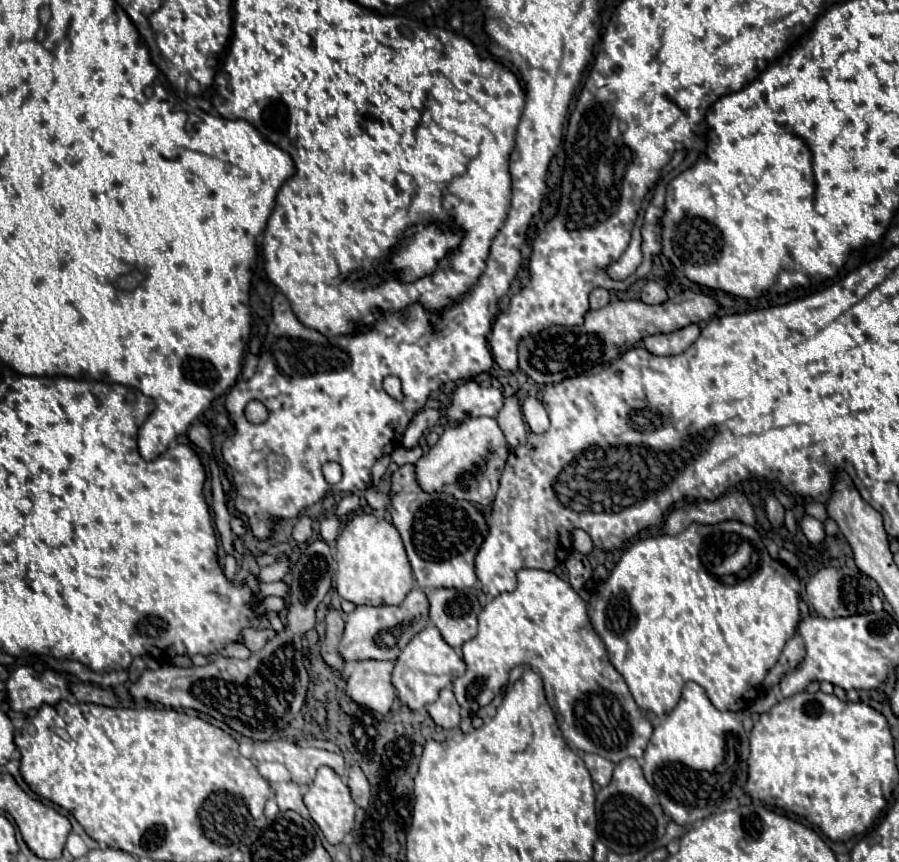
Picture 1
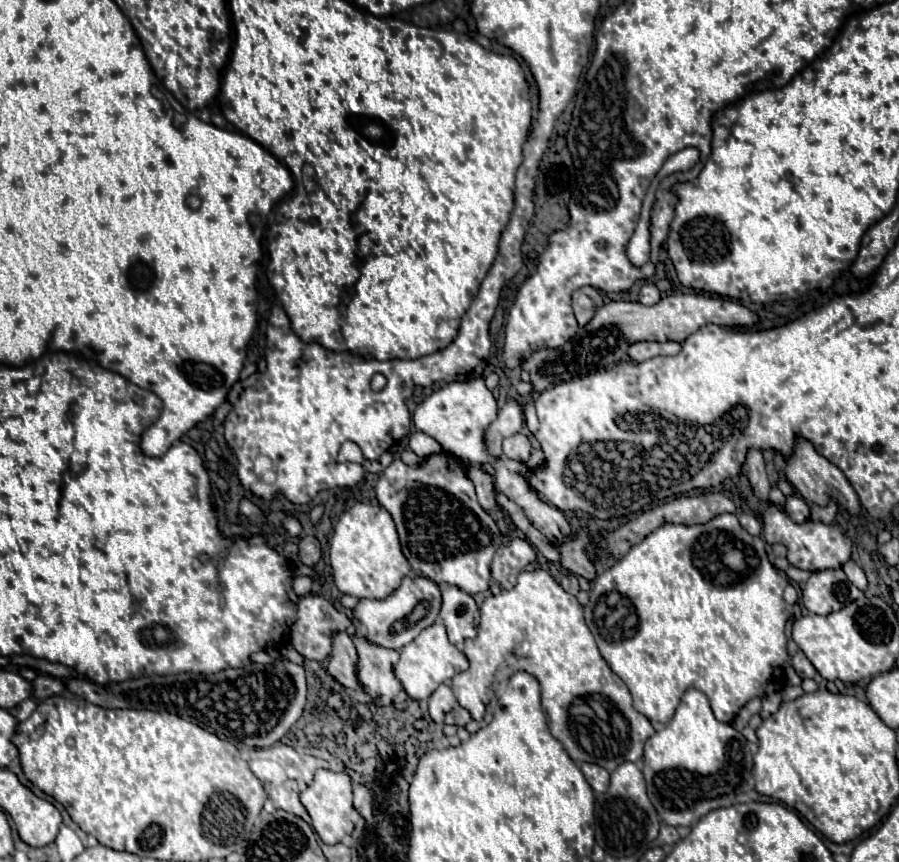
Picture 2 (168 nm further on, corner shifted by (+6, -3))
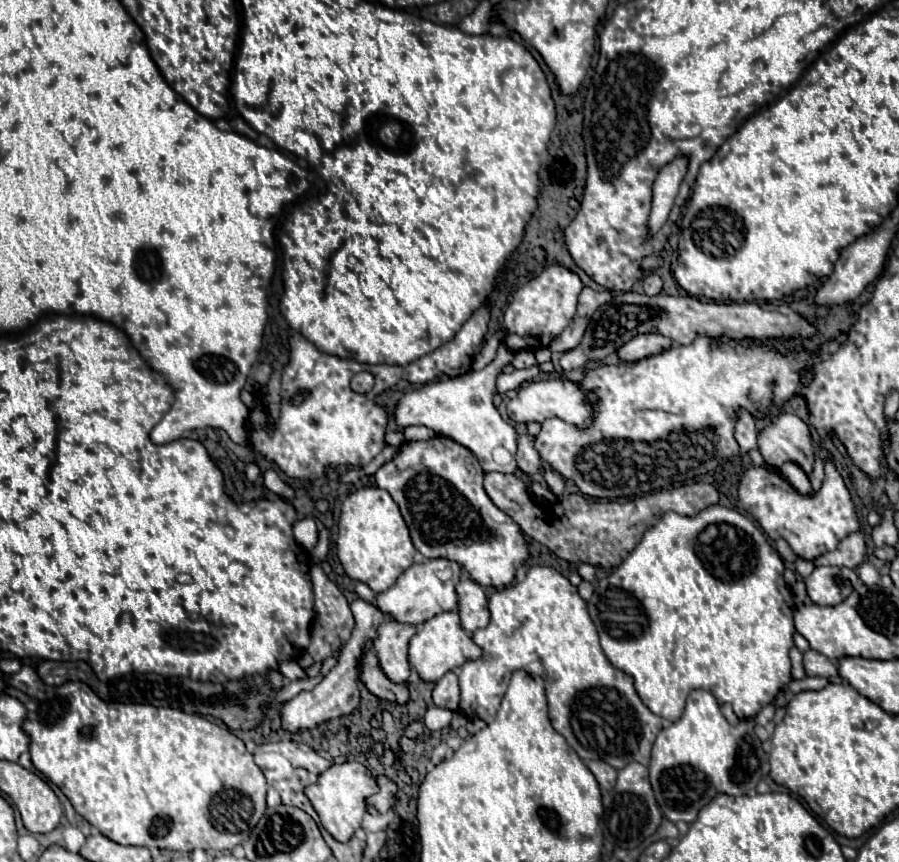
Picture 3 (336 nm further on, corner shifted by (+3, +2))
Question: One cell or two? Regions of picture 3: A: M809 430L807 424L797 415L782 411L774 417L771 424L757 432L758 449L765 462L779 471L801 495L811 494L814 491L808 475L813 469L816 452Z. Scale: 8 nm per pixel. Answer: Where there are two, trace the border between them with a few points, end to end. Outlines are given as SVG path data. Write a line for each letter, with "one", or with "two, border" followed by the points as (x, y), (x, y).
A: two, border (776, 469), (789, 460), (795, 461), (808, 474)

